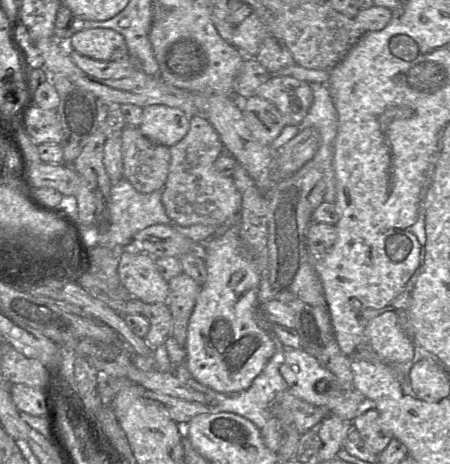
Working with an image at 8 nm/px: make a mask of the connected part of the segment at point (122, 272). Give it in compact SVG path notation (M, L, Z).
M122 252L119 258L117 271L122 285L131 295L146 304L166 304L169 293L169 282L158 272L154 258L146 253L132 255L127 252Z

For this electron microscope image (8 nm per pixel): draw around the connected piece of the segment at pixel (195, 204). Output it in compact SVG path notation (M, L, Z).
M202 115L190 117L188 133L169 148L170 165L162 189L162 203L167 215L181 226L197 224L224 227L242 208L242 195L231 176L220 174L214 167L224 146L211 123Z

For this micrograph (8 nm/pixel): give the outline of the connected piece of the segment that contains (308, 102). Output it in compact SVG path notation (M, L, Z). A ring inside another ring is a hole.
M271 76L256 93L276 106L285 125L299 126L313 103L309 83L291 76Z

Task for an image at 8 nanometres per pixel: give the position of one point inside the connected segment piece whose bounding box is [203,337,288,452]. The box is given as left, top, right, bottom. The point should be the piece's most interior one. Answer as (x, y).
(254, 403)

